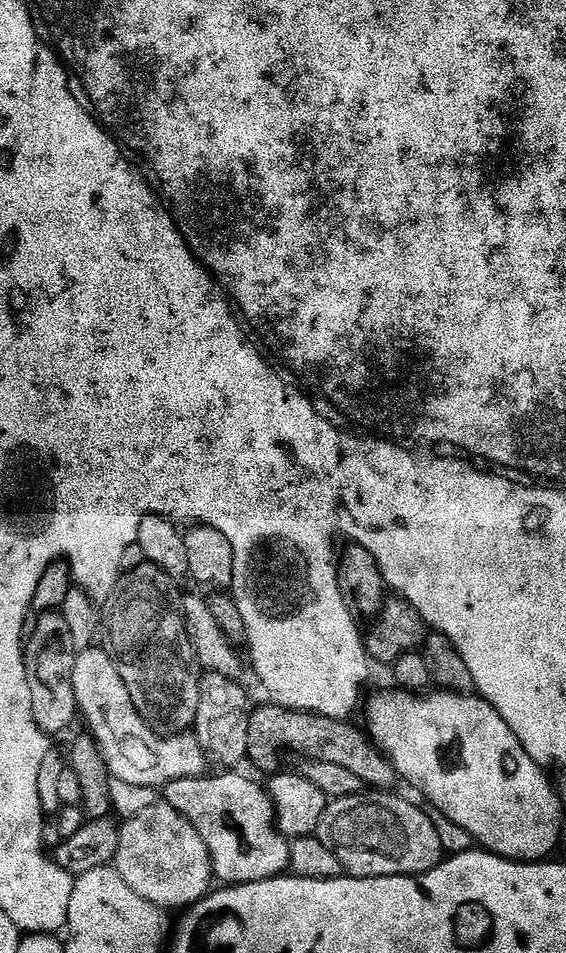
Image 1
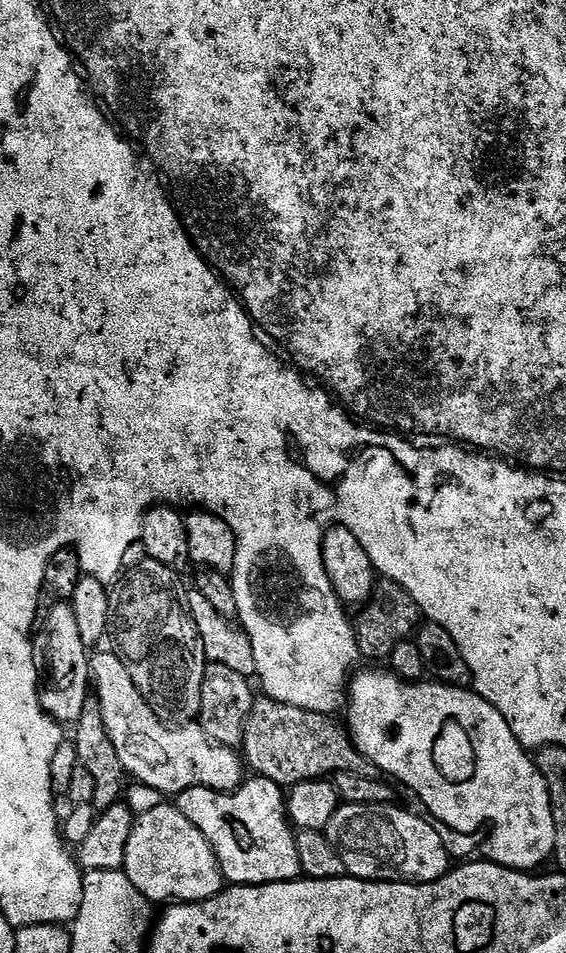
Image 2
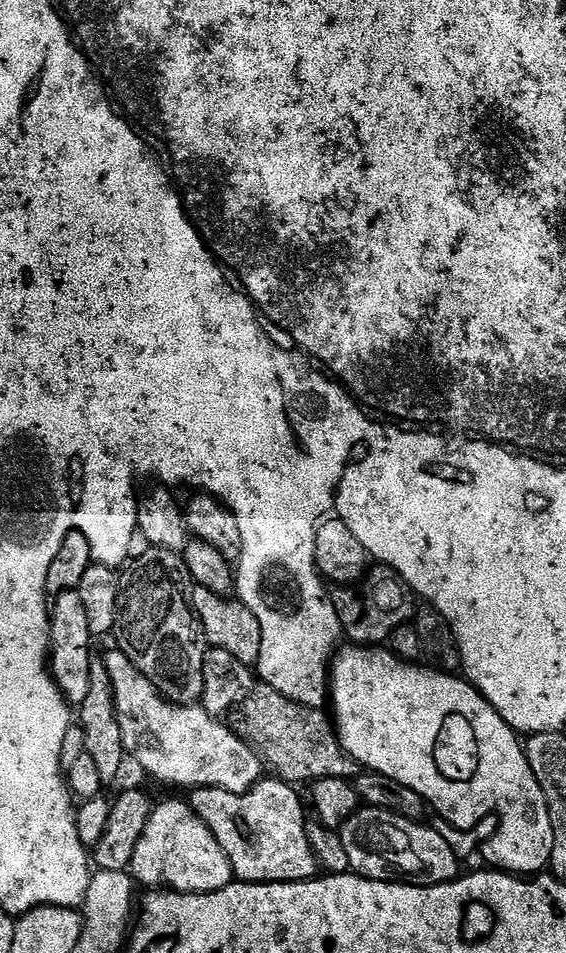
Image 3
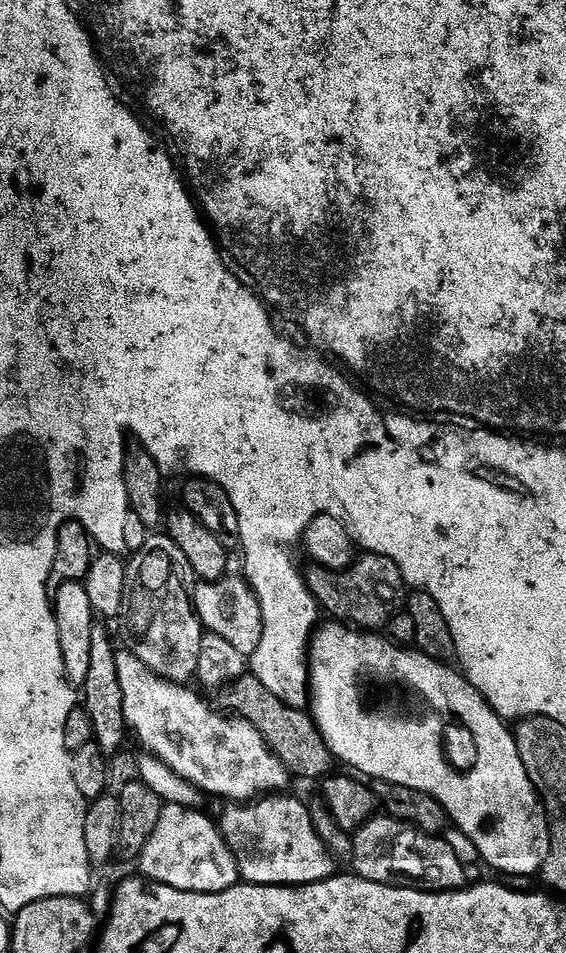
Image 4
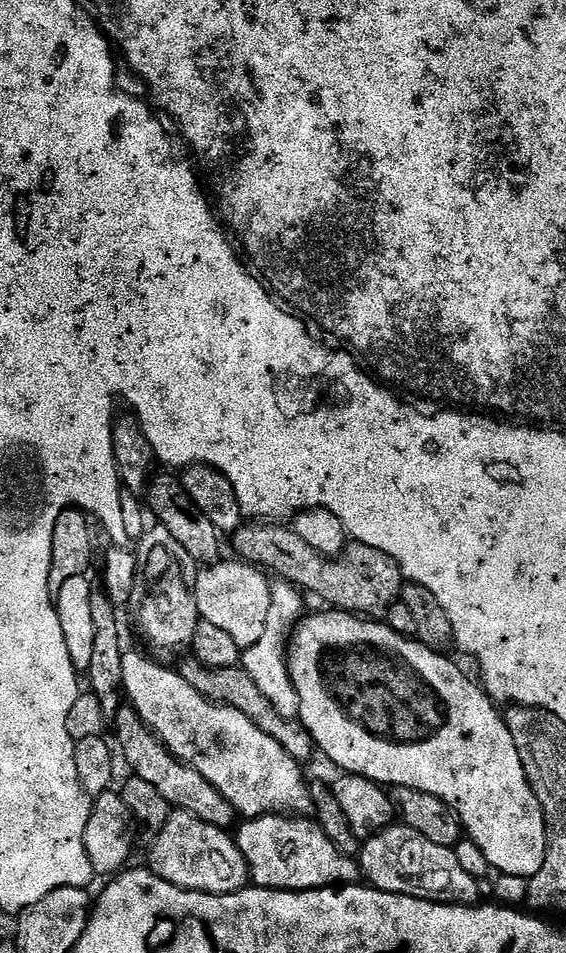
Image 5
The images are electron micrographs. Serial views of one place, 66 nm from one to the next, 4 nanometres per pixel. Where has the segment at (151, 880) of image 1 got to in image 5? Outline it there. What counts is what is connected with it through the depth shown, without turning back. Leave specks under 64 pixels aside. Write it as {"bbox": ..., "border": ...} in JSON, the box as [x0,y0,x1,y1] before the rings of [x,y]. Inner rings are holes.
{"bbox":[147,810,249,896],"border":[[[176,810],[169,815],[166,826],[159,828],[155,836],[156,841],[152,844],[147,863],[150,871],[166,882],[191,892],[209,892],[215,896],[239,892],[249,883],[246,862],[235,839],[225,829],[210,826],[189,812]]]}

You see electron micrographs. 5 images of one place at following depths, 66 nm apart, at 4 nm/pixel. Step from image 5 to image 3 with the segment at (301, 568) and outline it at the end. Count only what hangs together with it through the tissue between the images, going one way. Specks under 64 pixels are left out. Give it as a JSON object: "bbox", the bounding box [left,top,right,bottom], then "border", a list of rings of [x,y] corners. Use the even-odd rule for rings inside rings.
{"bbox":[338,566,413,646],"border":[[[383,566],[369,567],[366,579],[362,584],[363,588],[364,600],[351,600],[348,596],[341,598],[341,608],[340,604],[338,608],[338,620],[342,625],[343,635],[345,632],[352,639],[349,641],[353,645],[380,646],[388,641],[390,634],[399,624],[409,623],[413,619],[413,597],[410,595],[404,581],[401,580],[400,575],[393,568]]]}

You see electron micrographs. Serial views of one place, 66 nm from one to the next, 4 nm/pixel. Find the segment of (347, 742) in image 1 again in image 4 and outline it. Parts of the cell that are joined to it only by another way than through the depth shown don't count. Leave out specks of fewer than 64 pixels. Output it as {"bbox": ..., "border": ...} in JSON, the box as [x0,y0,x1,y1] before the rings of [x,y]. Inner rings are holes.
{"bbox":[218,674,333,781],"border":[[[245,674],[242,679],[219,689],[218,696],[221,704],[219,707],[225,713],[235,714],[243,723],[258,730],[258,734],[268,744],[268,748],[286,765],[293,777],[301,776],[304,780],[318,779],[319,781],[333,771],[332,752],[329,751],[324,740],[320,739],[320,734],[316,730],[315,723],[310,719],[309,713],[299,708],[292,708],[289,704],[283,704],[278,698],[274,698],[256,680],[255,675]]]}

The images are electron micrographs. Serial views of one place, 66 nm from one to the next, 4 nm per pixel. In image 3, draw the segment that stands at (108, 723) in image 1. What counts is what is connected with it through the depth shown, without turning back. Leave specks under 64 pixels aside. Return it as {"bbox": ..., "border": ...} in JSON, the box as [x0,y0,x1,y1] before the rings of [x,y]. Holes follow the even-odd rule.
{"bbox":[102,650,262,792],"border":[[[111,650],[112,652],[103,653],[102,659],[105,664],[106,670],[110,674],[110,682],[113,683],[113,704],[116,707],[116,716],[118,720],[118,726],[121,727],[122,742],[124,743],[124,751],[129,757],[132,756],[153,776],[156,780],[161,780],[164,784],[177,784],[180,788],[185,790],[191,790],[193,788],[221,788],[227,792],[245,792],[250,790],[256,785],[257,780],[261,779],[262,776],[262,761],[259,756],[256,755],[252,750],[251,744],[245,742],[243,739],[240,740],[231,732],[230,729],[224,725],[219,719],[213,718],[208,712],[205,712],[203,707],[200,706],[177,706],[175,704],[168,703],[159,692],[156,691],[156,687],[148,681],[145,676],[136,669],[134,662],[130,662],[130,658],[126,658],[126,654],[122,654],[118,650]]]}

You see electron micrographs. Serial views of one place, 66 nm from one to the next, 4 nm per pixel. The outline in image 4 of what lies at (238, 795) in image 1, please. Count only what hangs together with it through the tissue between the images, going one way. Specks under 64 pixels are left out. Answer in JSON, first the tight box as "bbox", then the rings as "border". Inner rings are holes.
{"bbox":[218,794,338,888],"border":[[[268,794],[255,802],[232,802],[218,829],[231,850],[245,884],[269,884],[275,888],[321,884],[337,875],[338,868],[312,826],[312,816],[300,800],[289,794]]]}

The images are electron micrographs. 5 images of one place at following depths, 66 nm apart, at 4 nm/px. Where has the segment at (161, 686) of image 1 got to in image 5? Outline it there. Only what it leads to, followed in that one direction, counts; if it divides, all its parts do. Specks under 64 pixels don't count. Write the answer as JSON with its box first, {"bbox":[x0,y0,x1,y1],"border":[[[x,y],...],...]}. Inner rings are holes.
{"bbox":[127,526,202,657],"border":[[[152,526],[135,545],[134,555],[136,585],[127,602],[127,607],[132,608],[132,620],[136,623],[141,638],[154,651],[161,652],[164,656],[179,657],[191,649],[194,634],[202,623],[190,572],[188,576],[190,561],[186,550],[178,546],[170,530]]]}

